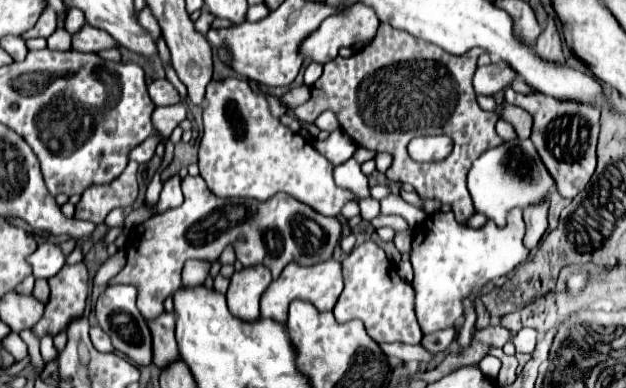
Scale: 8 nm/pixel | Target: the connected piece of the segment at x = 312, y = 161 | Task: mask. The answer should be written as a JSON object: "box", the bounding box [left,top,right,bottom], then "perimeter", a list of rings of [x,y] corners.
{"box":[199,77,379,221],"perimeter":[[[227,77],[223,81],[211,81],[207,87],[207,99],[203,107],[203,125],[205,133],[199,145],[199,171],[209,189],[217,197],[251,197],[259,201],[267,201],[277,193],[287,193],[301,203],[309,205],[321,215],[337,217],[345,203],[357,201],[361,207],[361,217],[365,221],[371,221],[379,215],[379,201],[367,197],[359,199],[349,189],[339,187],[333,181],[333,163],[329,163],[311,143],[307,143],[299,133],[293,133],[289,127],[285,127],[277,117],[271,115],[269,101],[265,95],[251,89],[249,81]]]}

